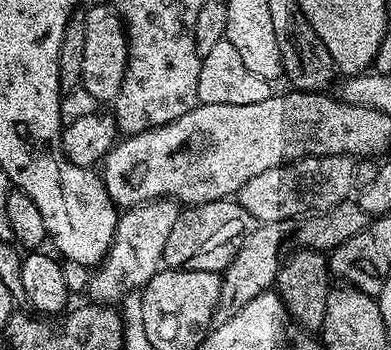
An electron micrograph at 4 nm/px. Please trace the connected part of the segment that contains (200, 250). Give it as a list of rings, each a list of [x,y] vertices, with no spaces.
[[[224,199],[222,201],[210,201],[204,205],[192,205],[180,212],[177,223],[169,231],[169,239],[165,239],[165,251],[163,252],[163,265],[169,269],[192,269],[193,271],[213,271],[222,274],[227,268],[227,262],[235,254],[235,250],[244,237],[248,237],[256,227],[256,220],[245,207],[241,207],[238,200]]]

